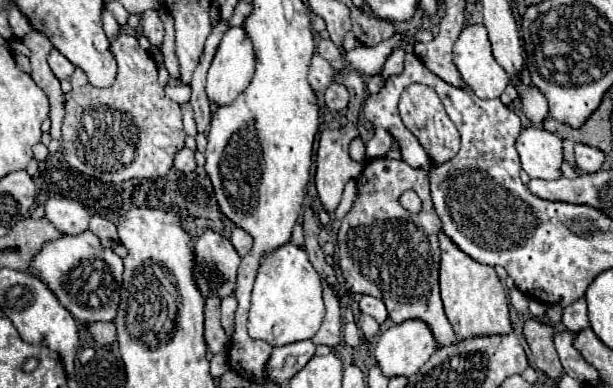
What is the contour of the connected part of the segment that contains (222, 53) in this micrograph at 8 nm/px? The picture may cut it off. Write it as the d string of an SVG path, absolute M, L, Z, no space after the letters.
M230 28L218 50L216 50L216 56L212 60L212 66L208 70L208 78L206 78L206 94L208 94L208 100L216 106L228 106L232 104L238 94L244 92L244 88L250 84L252 80L252 74L254 74L254 50L252 50L252 42L250 38L246 36L246 32L242 28Z

